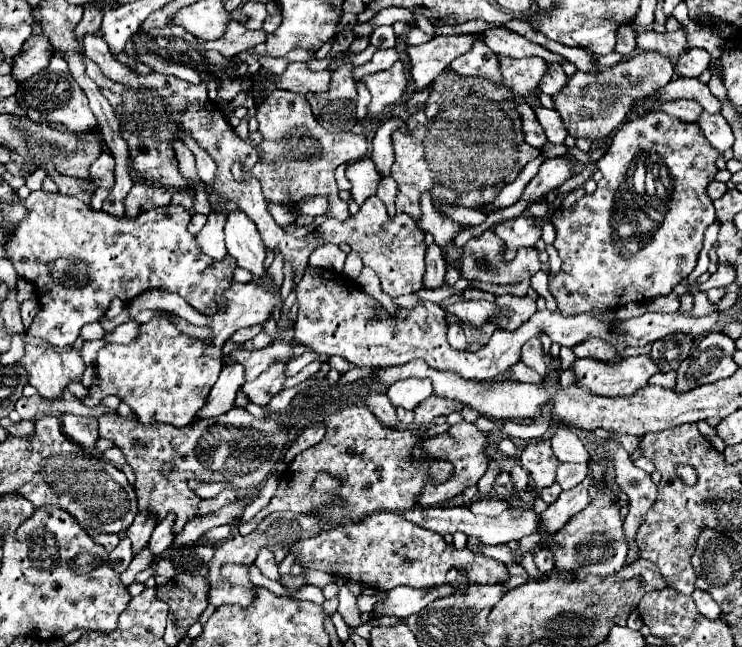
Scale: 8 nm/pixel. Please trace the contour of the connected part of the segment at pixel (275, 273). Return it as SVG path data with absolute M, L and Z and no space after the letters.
M276 254L273 263L268 268L268 273L273 280L273 285L278 289L281 289L283 284L284 274L283 274L284 261L280 254Z

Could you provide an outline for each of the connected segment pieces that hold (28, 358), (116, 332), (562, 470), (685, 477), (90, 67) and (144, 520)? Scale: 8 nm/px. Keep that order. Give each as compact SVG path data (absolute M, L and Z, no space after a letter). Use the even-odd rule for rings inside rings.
M26 348L26 356L18 362L28 370L30 384L38 390L42 398L54 400L62 398L64 388L72 380L80 380L84 374L84 362L80 358L80 348L64 354L56 354L48 348Z
M130 320L126 324L116 326L112 332L106 332L104 340L110 344L130 344L130 340L134 340L134 336L138 336L138 328L140 328L140 324Z
M560 462L558 464L558 472L556 472L556 482L562 486L562 490L570 490L574 486L578 486L578 482L582 482L588 474L588 464L566 464Z
M680 464L680 466L676 468L676 474L678 474L678 478L682 480L682 484L686 484L686 486L694 486L696 480L698 480L696 470L694 470L692 466L688 466L688 464Z
M84 57L84 61L86 64L86 74L100 87L100 88L108 88L112 90L112 92L116 92L116 94L123 94L126 89L120 83L115 83L114 81L106 78L102 71L98 67L96 63L90 60L87 57Z
M138 512L136 514L136 518L134 518L134 522L130 524L130 528L128 528L128 538L132 540L132 550L134 550L134 554L136 552L140 552L146 544L148 544L148 540L150 540L150 534L152 534L152 530L154 530L154 524L156 524L156 518L154 518L154 514L152 512Z

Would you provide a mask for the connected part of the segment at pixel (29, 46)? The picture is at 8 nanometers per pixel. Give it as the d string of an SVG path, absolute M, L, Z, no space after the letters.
M30 36L22 48L22 56L14 60L12 74L16 80L26 80L50 64L50 58L56 54L56 48L48 42L46 36Z

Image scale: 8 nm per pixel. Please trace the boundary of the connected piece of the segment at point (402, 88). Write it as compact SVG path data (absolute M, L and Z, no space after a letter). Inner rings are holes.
M402 62L392 64L384 72L364 76L362 80L372 94L368 118L376 118L384 108L398 104L410 86L410 74Z

